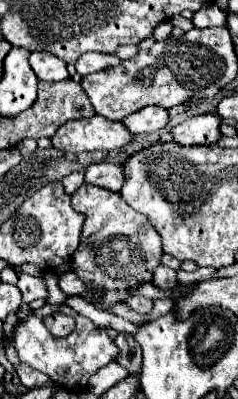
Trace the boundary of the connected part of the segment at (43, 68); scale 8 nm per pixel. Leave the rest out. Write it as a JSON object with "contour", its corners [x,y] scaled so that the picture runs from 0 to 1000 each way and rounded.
{"contour":[[[130,130],[122,160],[130,160],[139,180],[155,185],[155,195],[181,206],[239,206],[239,201],[273,201],[290,190],[273,155],[197,130]]]}

